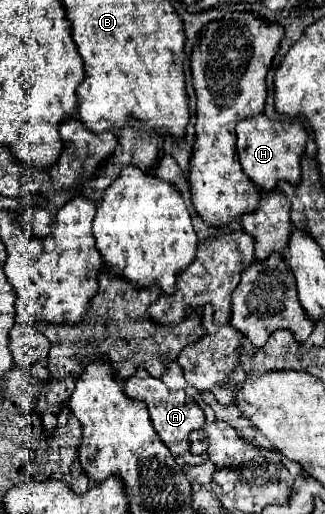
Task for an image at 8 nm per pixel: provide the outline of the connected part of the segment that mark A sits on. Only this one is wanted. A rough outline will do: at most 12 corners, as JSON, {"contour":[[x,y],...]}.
{"contour":[[138,369],[124,393],[146,403],[156,433],[174,457],[204,411],[184,391],[170,391]]}

